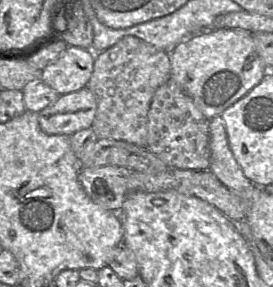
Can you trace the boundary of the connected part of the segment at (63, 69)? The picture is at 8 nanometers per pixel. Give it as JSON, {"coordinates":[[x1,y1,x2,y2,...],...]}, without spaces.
{"coordinates":[[68,46,56,62,42,69,40,81,59,95,78,91,87,86,95,57,92,49]]}

